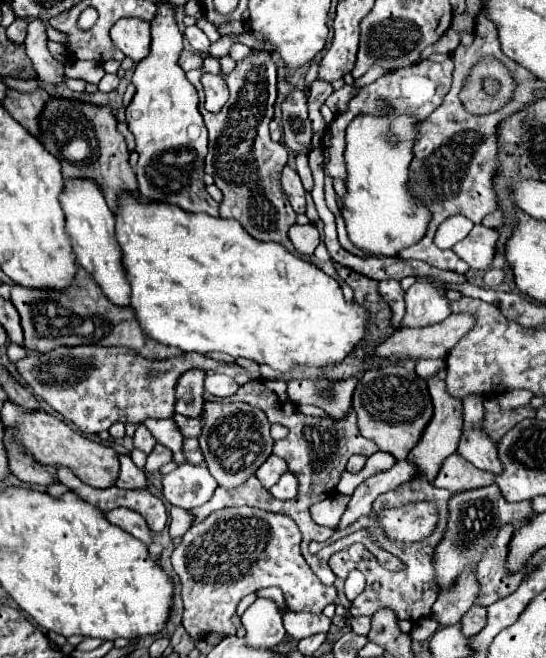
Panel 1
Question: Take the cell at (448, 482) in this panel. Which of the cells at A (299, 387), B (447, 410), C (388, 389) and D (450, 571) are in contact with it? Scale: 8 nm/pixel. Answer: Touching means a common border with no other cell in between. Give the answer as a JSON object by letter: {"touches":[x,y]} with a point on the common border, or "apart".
{"A":"apart","B":{"touches":[441,464]},"C":"apart","D":{"touches":[474,488]}}

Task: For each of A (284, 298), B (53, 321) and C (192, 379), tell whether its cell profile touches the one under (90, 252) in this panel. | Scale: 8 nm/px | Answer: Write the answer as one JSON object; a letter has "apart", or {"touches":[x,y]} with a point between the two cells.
{"A":{"touches":[122,259]},"B":{"touches":[101,288]},"C":"apart"}

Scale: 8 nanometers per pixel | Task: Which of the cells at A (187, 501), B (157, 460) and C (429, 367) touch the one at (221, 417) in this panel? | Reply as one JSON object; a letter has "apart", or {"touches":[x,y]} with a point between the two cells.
{"A":{"touches":[211,474]},"B":"apart","C":"apart"}

